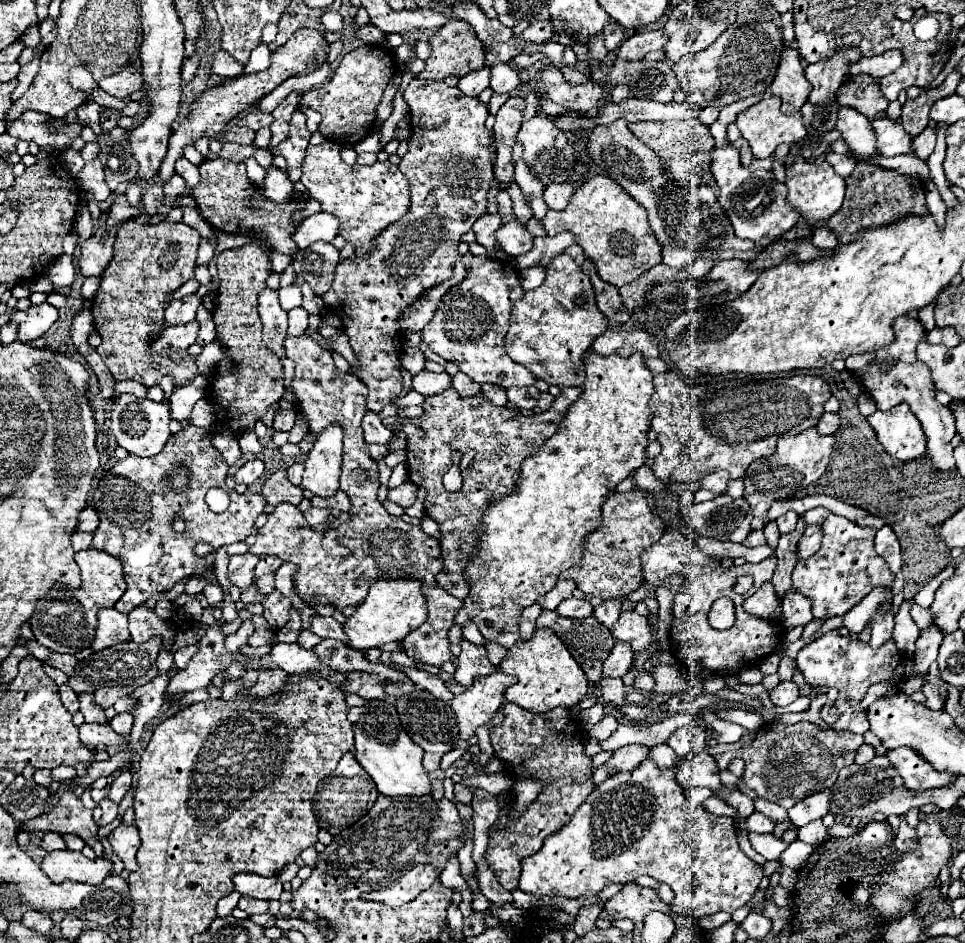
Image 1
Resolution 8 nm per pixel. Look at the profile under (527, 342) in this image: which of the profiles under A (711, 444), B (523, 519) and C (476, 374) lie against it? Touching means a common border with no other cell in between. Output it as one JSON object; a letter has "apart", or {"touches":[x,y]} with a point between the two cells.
{"A":"apart","B":{"touches":[585,371]},"C":{"touches":[504,340]}}

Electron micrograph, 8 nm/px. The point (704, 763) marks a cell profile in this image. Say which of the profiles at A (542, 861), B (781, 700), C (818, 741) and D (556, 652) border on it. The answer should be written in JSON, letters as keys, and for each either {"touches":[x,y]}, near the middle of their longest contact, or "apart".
{"A":{"touches":[676,780]},"B":"apart","C":{"touches":[714,759]},"D":"apart"}

